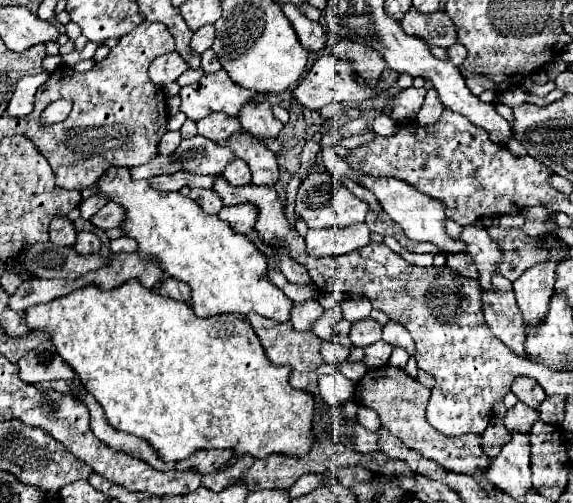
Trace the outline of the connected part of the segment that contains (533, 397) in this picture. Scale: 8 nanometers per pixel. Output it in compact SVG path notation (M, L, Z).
M519 378L519 380L515 380L511 390L513 390L513 394L521 402L525 402L531 408L537 408L543 402L543 398L545 398L543 388L535 380L531 380L531 378Z

